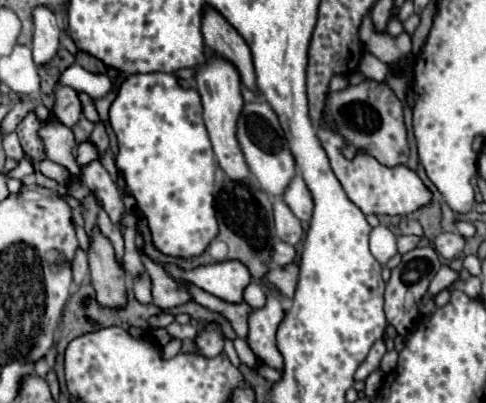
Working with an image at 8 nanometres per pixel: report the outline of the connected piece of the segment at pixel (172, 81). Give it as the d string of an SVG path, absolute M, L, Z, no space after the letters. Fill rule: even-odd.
M134 74L124 78L118 96L110 104L110 126L118 140L116 166L122 172L126 192L134 196L136 210L148 220L150 236L158 252L176 258L200 256L218 234L214 212L214 174L216 160L202 120L200 94L194 88L182 88L174 74Z

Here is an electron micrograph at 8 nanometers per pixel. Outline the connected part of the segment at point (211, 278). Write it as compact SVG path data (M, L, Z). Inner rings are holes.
M236 260L198 266L194 270L170 268L170 266L166 266L166 270L172 278L192 282L194 286L202 288L204 292L208 292L224 302L230 302L230 304L244 302L244 288L252 282L248 268L244 268L244 264L240 264Z

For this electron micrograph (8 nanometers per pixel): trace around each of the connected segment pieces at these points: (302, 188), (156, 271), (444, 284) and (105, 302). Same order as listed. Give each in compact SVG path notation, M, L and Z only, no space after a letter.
M300 174L294 176L294 180L290 182L290 186L288 186L286 194L282 196L282 200L290 206L290 210L294 212L294 216L298 220L308 222L312 218L314 200L312 200L312 194L308 192L308 186L304 184L304 178Z
M142 254L142 262L152 278L152 302L162 308L162 310L168 310L168 308L174 308L174 306L180 306L180 304L186 304L192 300L192 294L188 290L188 284L184 282L176 282L172 280L164 268L160 264L154 264L148 256Z
M442 266L436 273L429 288L424 295L424 300L435 297L440 291L449 287L458 279L458 272L452 270L449 266Z
M94 230L90 240L90 278L96 290L96 300L104 308L124 308L126 306L126 274L122 266L114 260L114 248L106 236Z

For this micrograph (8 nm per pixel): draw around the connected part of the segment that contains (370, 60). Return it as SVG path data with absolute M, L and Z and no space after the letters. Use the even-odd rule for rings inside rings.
M364 54L362 62L360 62L360 70L366 78L370 80L376 80L376 82L384 82L386 74L388 74L388 64L380 62L376 56L372 54Z

